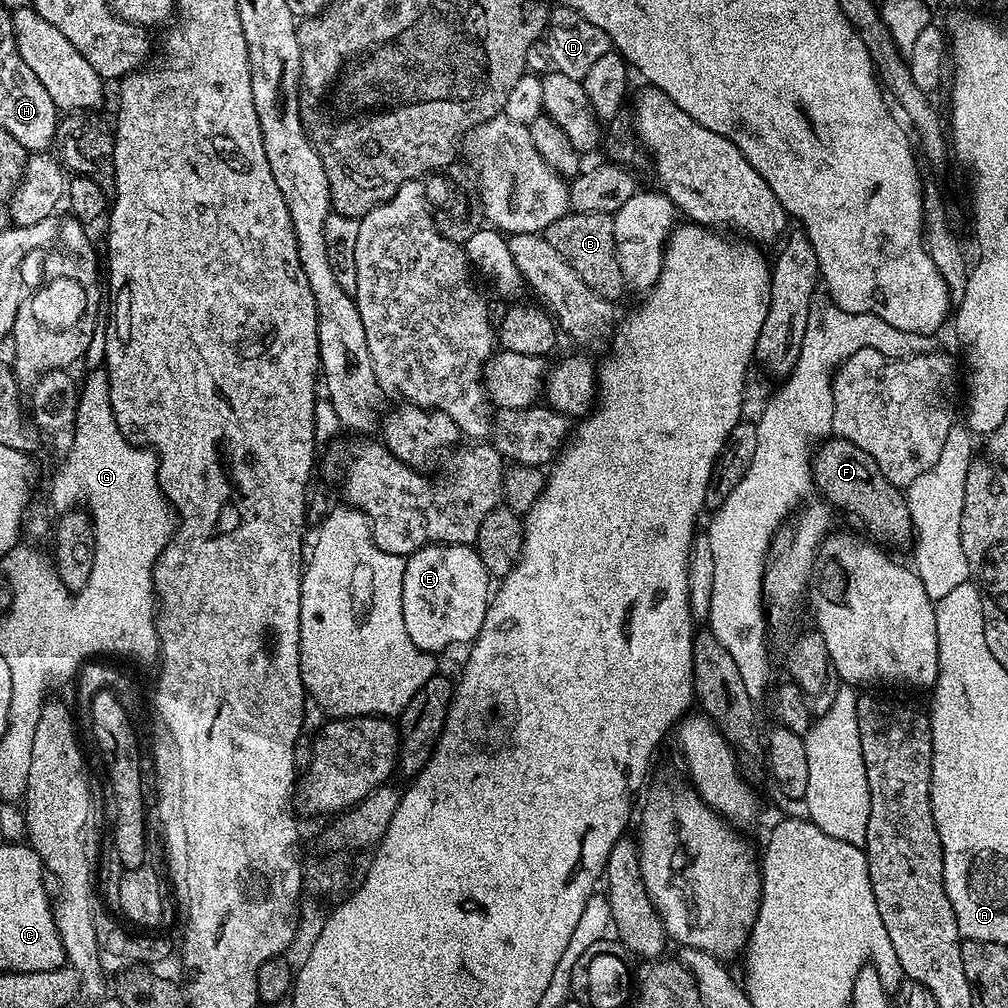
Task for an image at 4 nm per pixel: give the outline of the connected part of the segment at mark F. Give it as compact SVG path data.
M839 438L825 439L812 454L812 482L815 491L820 491L825 496L821 497L829 505L853 512L868 527L867 535L875 538L881 545L908 544L913 539L905 493L891 484L882 470L878 470L874 458L870 458L866 450L854 446L854 442Z

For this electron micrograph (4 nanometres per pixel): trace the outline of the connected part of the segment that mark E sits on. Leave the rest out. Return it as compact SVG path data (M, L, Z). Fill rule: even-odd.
M427 544L426 547L413 552L404 561L404 577L402 578L402 618L406 622L406 634L414 646L423 652L440 654L443 648L451 644L471 645L482 630L482 622L486 618L490 599L490 577L486 566L482 566L482 558L475 547L467 544Z

